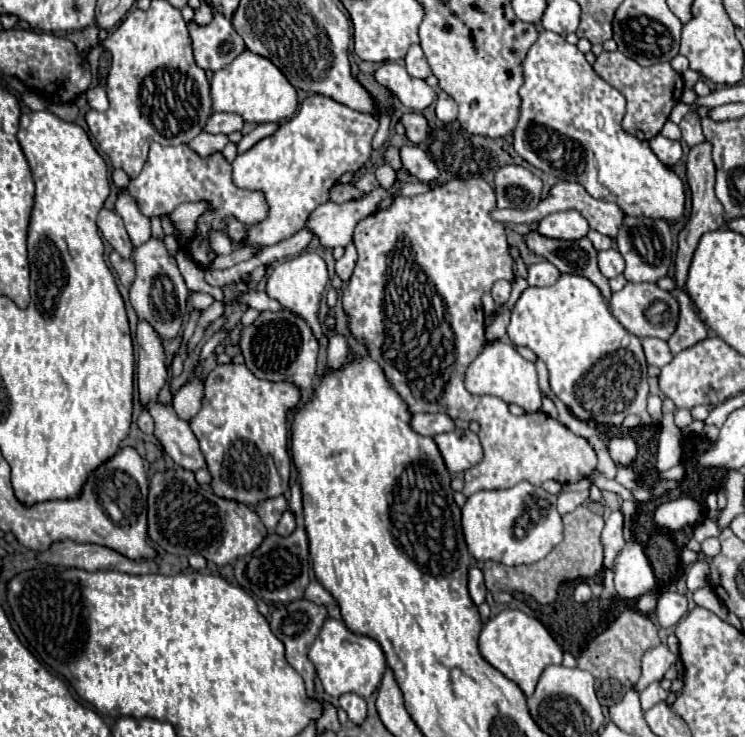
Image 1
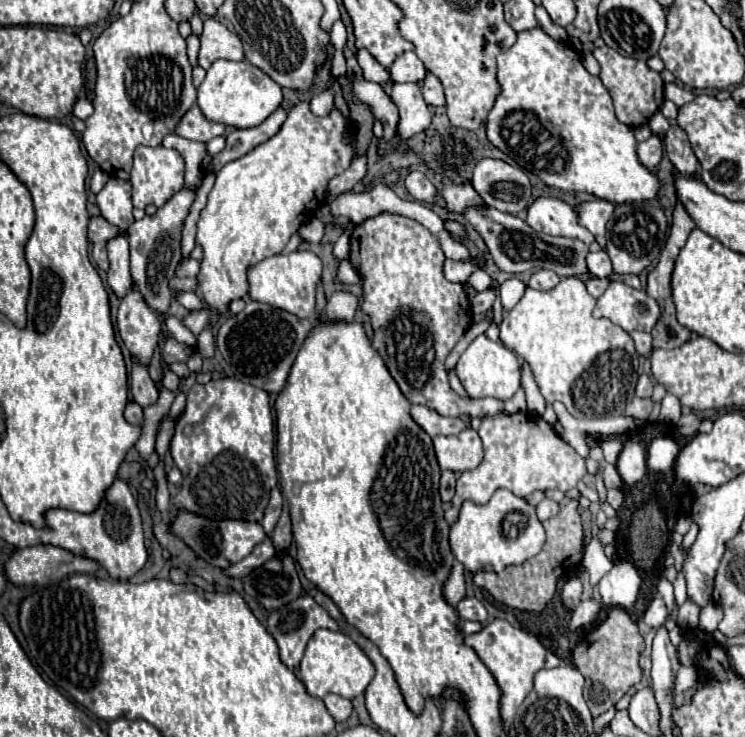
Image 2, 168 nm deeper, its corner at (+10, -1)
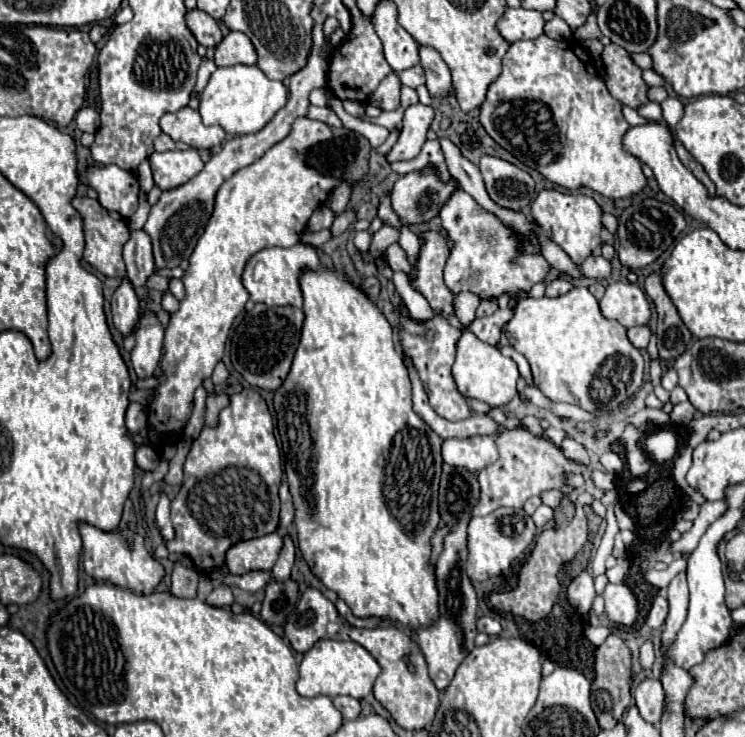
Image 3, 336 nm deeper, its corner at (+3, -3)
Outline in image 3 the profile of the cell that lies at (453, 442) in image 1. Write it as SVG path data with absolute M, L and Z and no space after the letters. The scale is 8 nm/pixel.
M478 435L468 439L446 439L442 443L442 457L448 465L464 467L468 471L482 471L498 459L498 451L490 435Z

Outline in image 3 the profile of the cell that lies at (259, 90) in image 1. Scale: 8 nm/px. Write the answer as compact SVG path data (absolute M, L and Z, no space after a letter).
M256 65L216 67L202 91L198 111L204 125L220 125L230 135L246 135L260 131L286 105L286 95L288 91L284 83L268 79Z

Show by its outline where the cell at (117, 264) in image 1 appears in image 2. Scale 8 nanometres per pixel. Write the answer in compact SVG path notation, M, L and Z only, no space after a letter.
M101 215L89 219L89 239L93 243L91 257L95 259L95 263L103 271L109 269L109 261L107 261L107 239L111 239L111 235L107 235L107 231L119 231L119 229L115 225L109 225Z

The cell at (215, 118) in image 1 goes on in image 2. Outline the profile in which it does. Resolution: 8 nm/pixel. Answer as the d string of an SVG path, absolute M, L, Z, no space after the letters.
M193 105L193 109L189 109L189 113L185 113L185 117L181 117L175 133L185 139L191 139L191 141L207 143L209 139L213 139L217 135L225 135L225 125L207 121L203 117L203 113L199 111L199 107Z

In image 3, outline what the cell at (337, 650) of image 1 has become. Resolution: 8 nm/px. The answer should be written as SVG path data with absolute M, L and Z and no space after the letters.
M318 639L300 663L300 679L296 689L304 697L350 695L354 699L364 699L368 693L372 693L372 685L378 675L380 675L380 665L362 645L354 641Z

